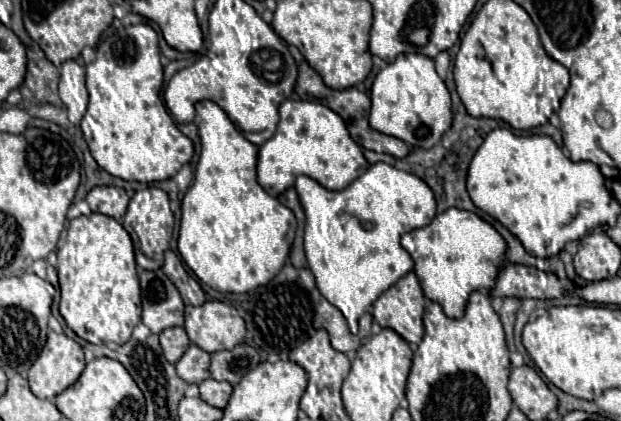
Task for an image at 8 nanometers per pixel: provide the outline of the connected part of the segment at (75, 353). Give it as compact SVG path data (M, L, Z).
M50 332L46 346L34 366L28 370L30 390L38 398L54 400L72 386L84 370L84 352L78 342L66 334Z

